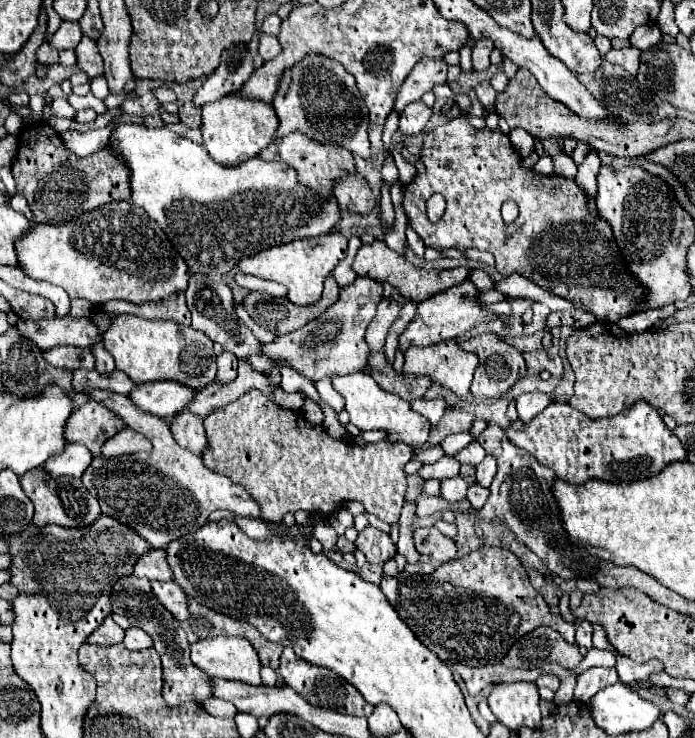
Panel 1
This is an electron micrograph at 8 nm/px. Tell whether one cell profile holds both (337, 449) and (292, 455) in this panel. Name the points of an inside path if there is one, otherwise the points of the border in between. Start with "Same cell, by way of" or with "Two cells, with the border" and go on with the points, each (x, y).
Same cell, by way of (317, 469), (298, 464)

